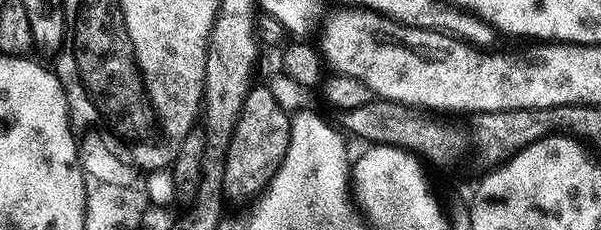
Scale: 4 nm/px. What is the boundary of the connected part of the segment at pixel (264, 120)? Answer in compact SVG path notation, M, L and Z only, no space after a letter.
M253 87L249 92L253 97L248 94L245 97L227 151L225 195L230 202L245 201L248 197L253 199L264 193L269 188L269 180L283 163L283 155L287 155L290 114L281 110L281 105L271 90Z

